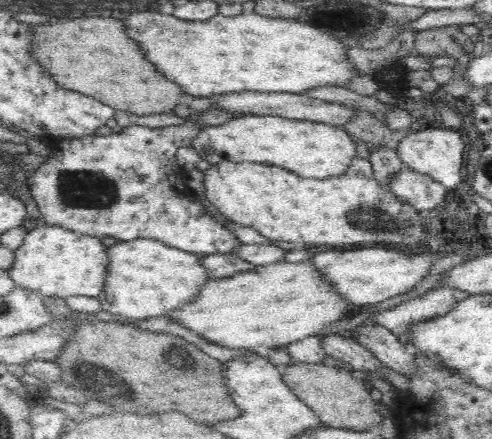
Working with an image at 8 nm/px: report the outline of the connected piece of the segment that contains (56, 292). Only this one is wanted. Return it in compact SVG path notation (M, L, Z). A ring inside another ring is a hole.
M40 224L26 232L26 244L16 252L16 264L9 273L20 287L39 291L42 297L92 296L99 298L106 291L107 280L111 278L111 262L111 248L106 246L99 237Z

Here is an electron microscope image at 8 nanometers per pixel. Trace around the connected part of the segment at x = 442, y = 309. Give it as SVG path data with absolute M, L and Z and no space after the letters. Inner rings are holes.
M441 286L429 290L411 301L404 301L391 310L376 316L374 322L395 331L402 325L408 325L425 318L438 317L450 312L458 301L466 296L456 288Z

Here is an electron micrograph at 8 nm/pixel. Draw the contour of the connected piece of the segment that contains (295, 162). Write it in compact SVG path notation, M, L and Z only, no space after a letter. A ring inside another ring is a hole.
M244 114L218 126L208 125L197 134L193 147L211 164L222 160L254 160L287 169L304 179L342 178L358 159L356 142L345 127L282 116Z

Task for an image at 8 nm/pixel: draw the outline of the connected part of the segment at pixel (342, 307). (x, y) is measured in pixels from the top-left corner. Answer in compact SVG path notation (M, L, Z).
M304 260L255 266L228 278L212 278L194 304L173 316L222 346L265 351L320 334L324 328L350 319L354 309L354 302L343 296L324 269Z

